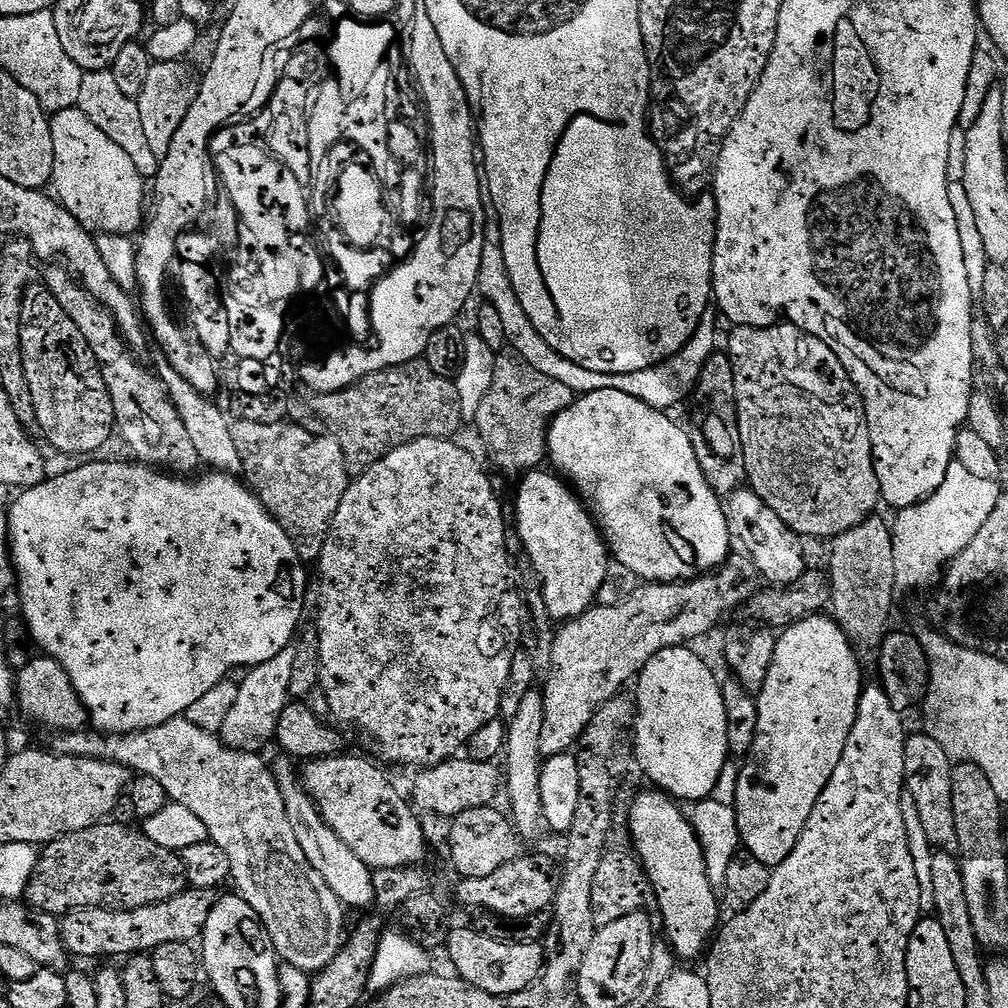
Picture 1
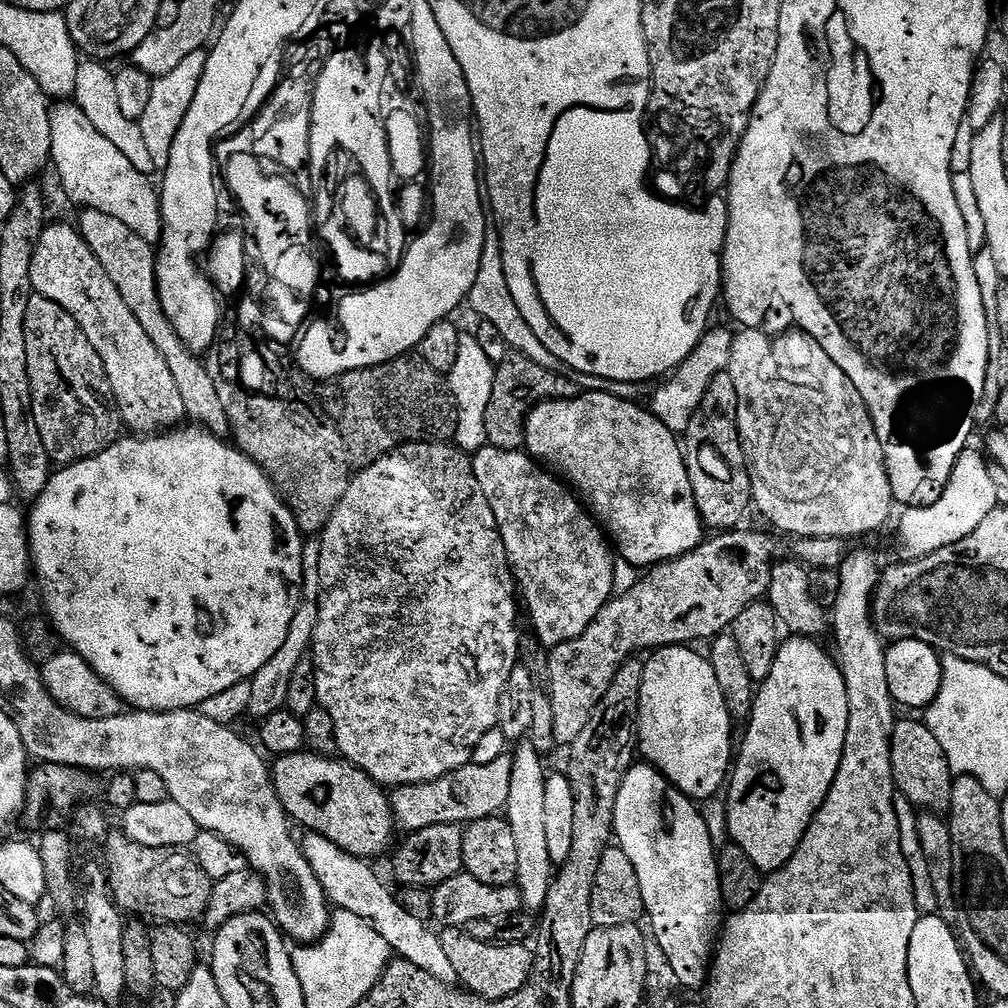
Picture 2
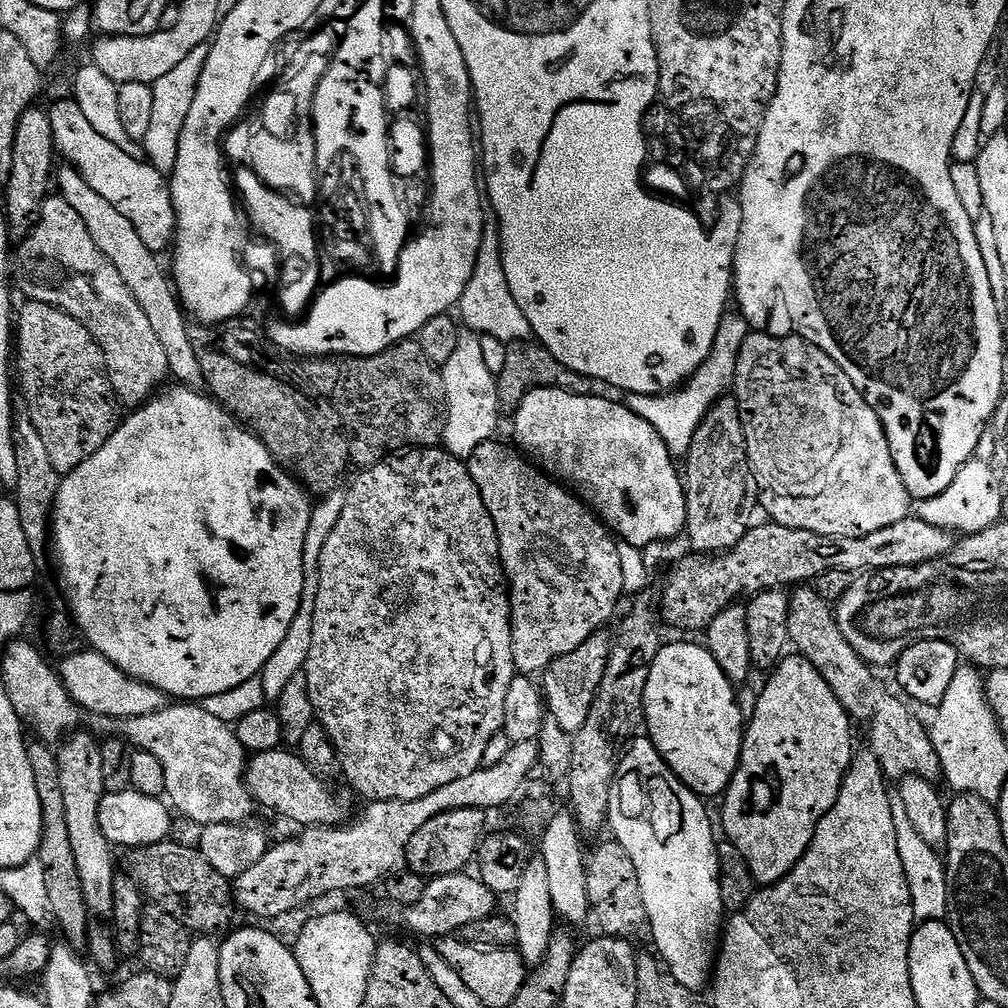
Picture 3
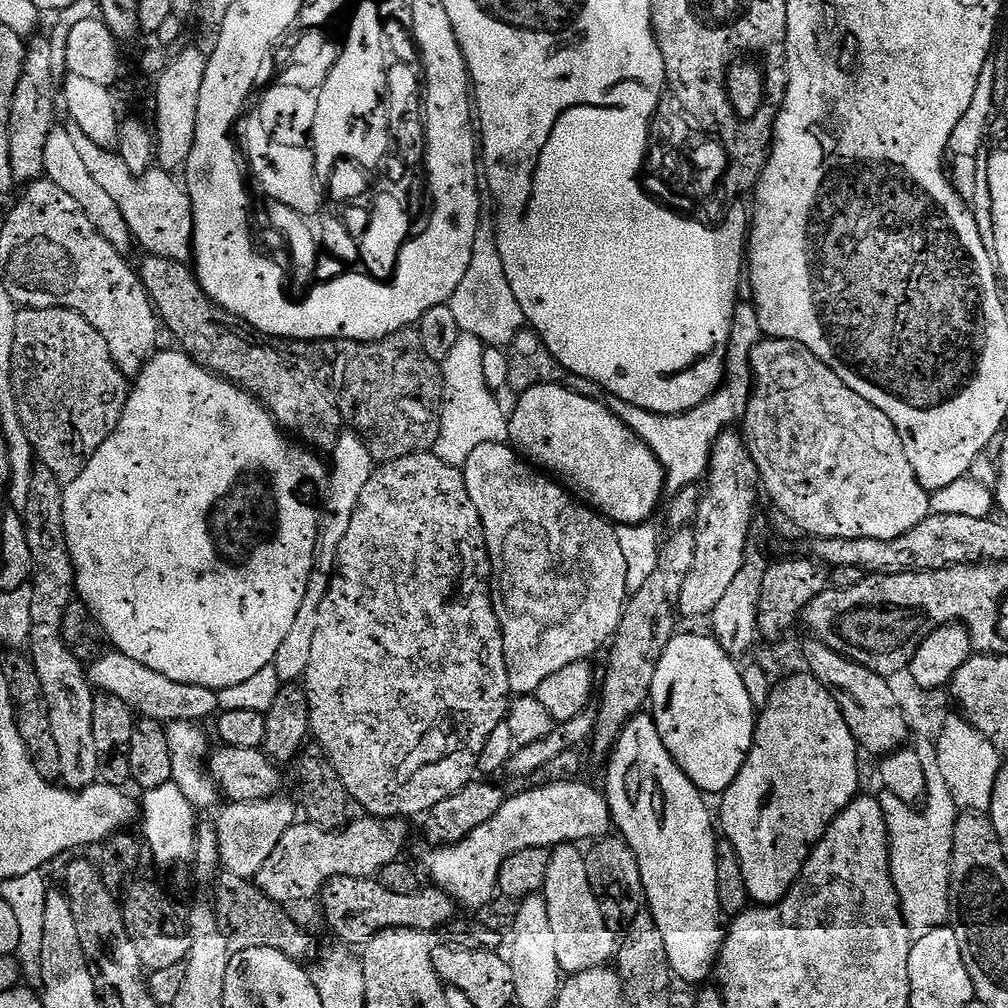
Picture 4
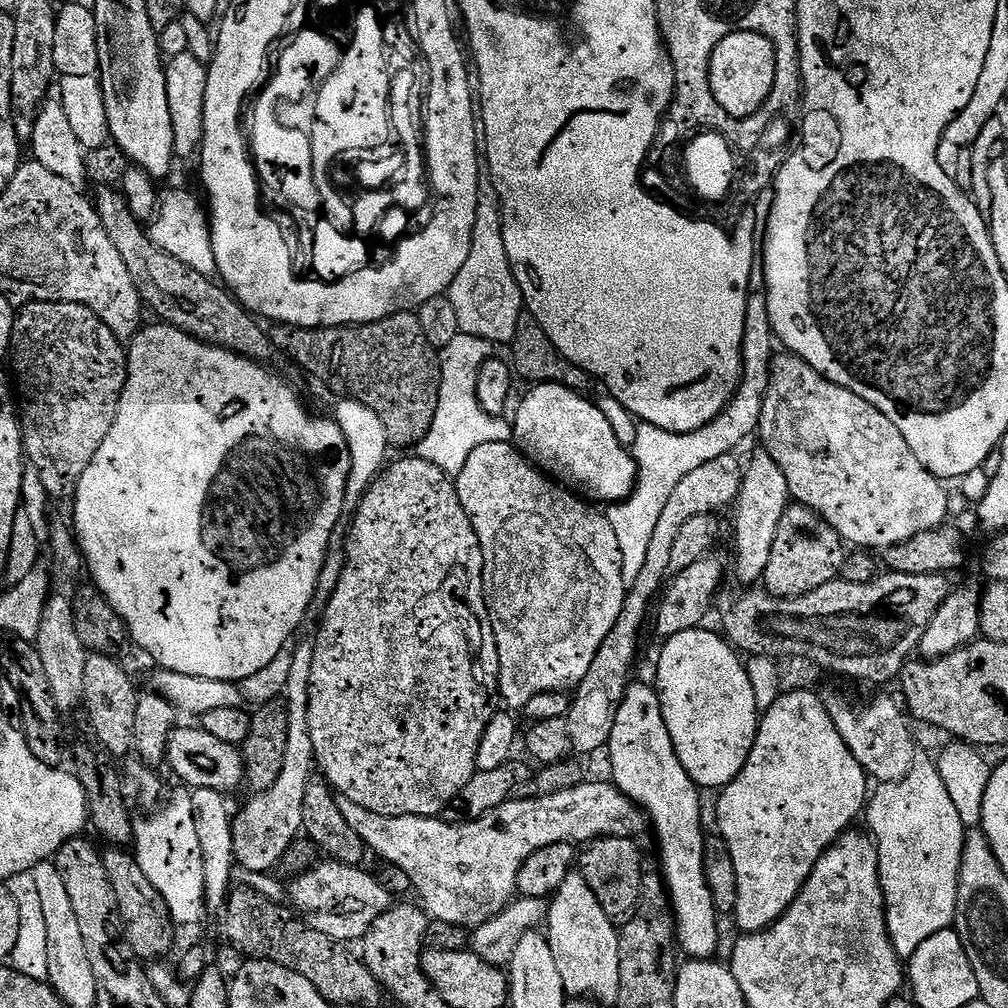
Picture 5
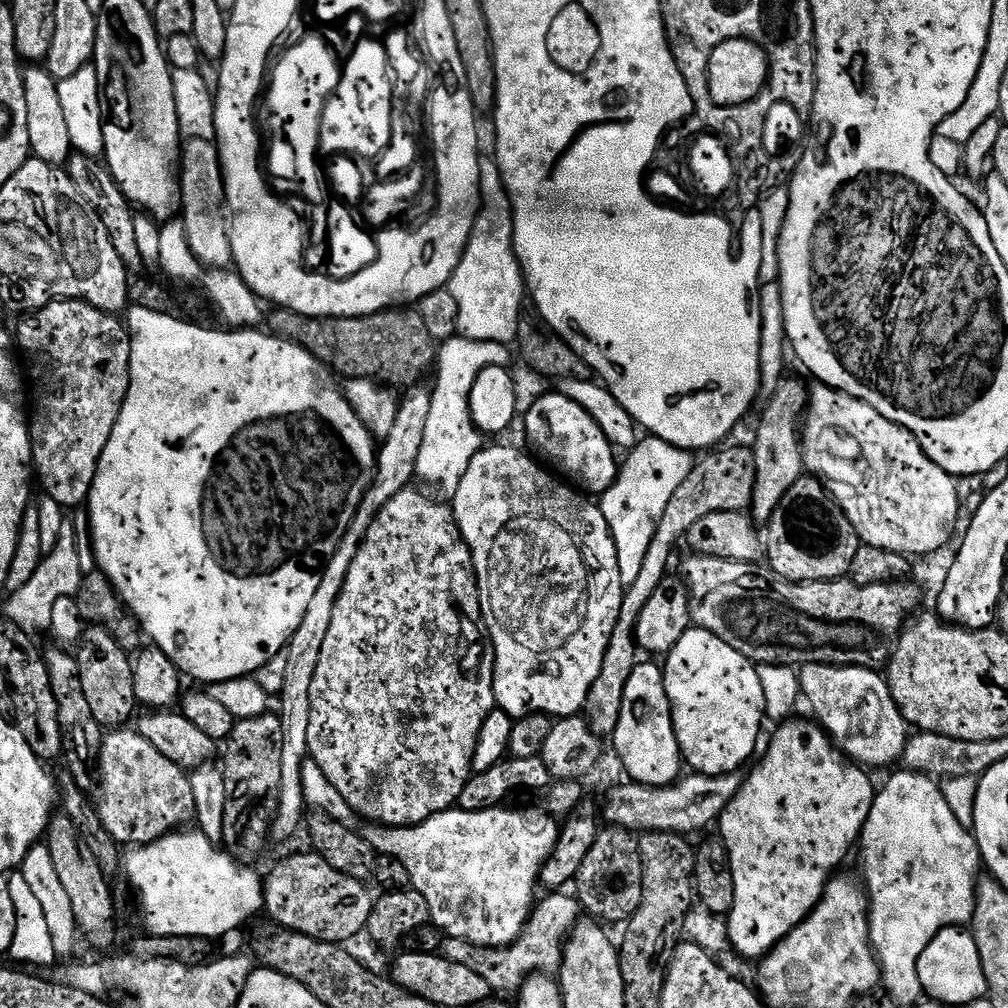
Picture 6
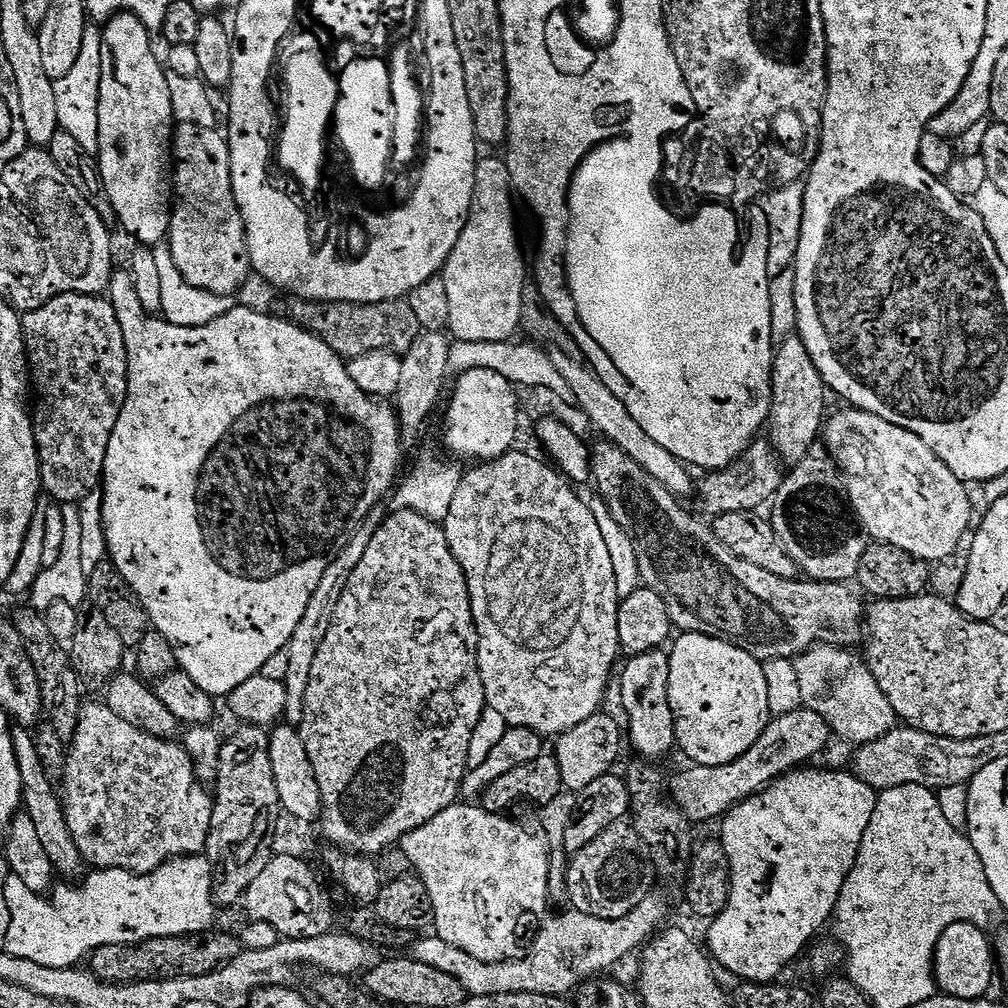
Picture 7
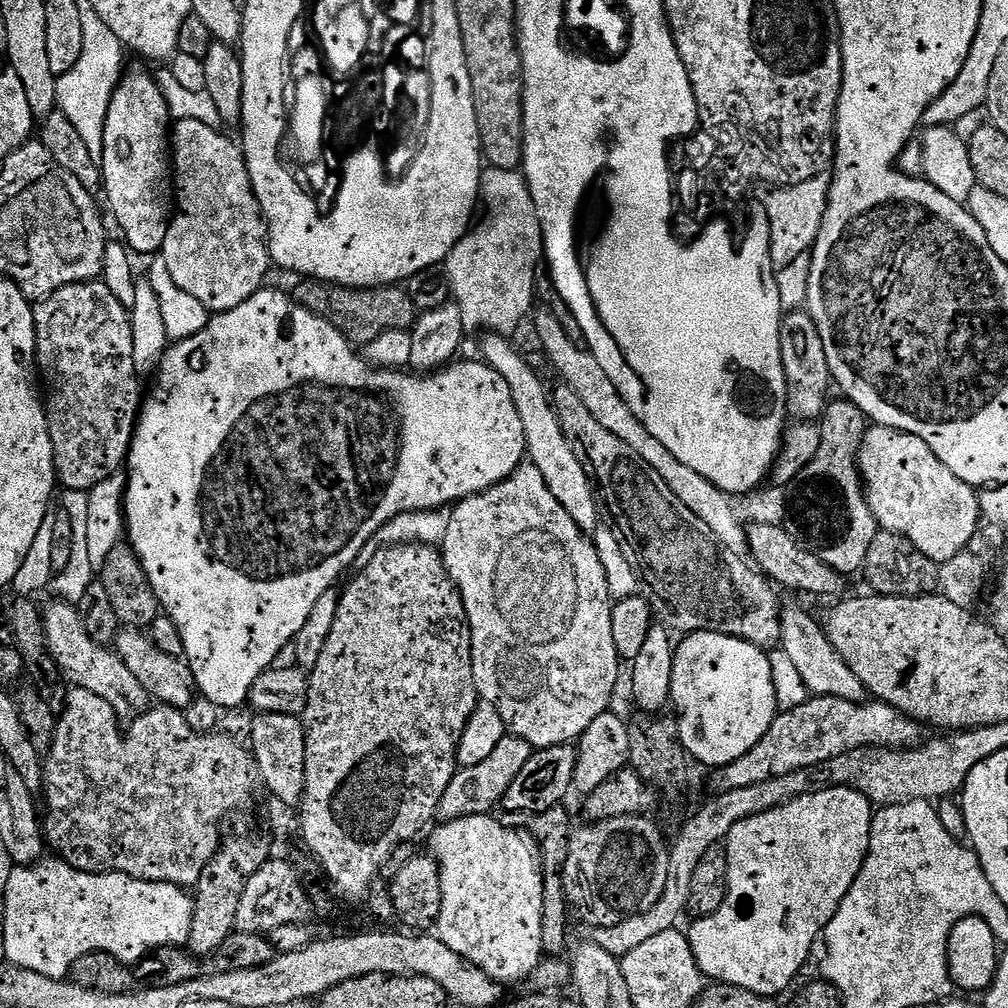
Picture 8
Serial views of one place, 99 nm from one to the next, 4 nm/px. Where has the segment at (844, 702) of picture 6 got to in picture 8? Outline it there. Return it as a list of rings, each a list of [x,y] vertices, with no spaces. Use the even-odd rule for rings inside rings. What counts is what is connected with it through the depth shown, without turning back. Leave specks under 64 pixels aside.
[[[796,604],[783,605],[780,613],[780,644],[782,651],[790,654],[794,666],[802,673],[812,696],[833,696],[857,702],[865,699],[866,693],[858,674],[854,674],[854,670],[846,666],[842,654],[838,654],[838,650],[834,650],[834,646],[828,641],[821,621],[815,620],[806,609],[799,608]]]

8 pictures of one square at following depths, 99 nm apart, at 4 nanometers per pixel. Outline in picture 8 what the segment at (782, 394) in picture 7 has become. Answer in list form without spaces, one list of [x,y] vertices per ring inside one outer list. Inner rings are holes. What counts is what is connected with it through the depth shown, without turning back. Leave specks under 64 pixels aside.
[[[806,310],[799,312],[784,312],[780,322],[780,345],[782,346],[782,370],[786,370],[786,394],[788,395],[788,415],[800,422],[816,422],[824,415],[825,408],[830,403],[830,395],[828,396],[828,387],[833,387],[832,371],[830,370],[830,362],[826,362],[826,349],[822,346],[822,338],[818,335],[818,328],[814,326],[814,318],[810,318],[810,314]]]

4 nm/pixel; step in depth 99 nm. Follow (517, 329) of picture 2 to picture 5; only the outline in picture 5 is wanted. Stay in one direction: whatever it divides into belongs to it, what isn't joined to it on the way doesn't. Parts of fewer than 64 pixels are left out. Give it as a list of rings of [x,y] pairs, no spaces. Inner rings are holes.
[[[481,174],[478,178],[478,206],[474,218],[474,238],[470,242],[470,258],[466,258],[466,266],[458,270],[446,294],[450,302],[454,302],[458,326],[463,335],[482,338],[493,346],[507,345],[512,341],[518,318],[525,311],[524,299],[510,270],[500,201],[496,199],[492,178],[487,174]]]

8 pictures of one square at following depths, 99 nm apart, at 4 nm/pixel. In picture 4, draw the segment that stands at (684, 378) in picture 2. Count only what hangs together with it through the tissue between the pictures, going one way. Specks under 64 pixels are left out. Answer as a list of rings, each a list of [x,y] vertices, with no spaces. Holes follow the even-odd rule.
[[[751,302],[737,303],[730,326],[728,362],[724,382],[708,400],[699,404],[694,410],[683,412],[677,416],[659,416],[650,410],[642,410],[630,402],[622,402],[618,399],[611,401],[610,407],[616,413],[616,417],[625,426],[631,428],[635,436],[644,439],[646,446],[650,446],[650,450],[664,467],[666,488],[669,493],[678,493],[683,488],[703,481],[708,471],[708,459],[712,453],[714,442],[724,432],[743,421],[748,399],[752,396],[750,354],[760,339],[762,339],[762,333],[758,326],[755,304]]]

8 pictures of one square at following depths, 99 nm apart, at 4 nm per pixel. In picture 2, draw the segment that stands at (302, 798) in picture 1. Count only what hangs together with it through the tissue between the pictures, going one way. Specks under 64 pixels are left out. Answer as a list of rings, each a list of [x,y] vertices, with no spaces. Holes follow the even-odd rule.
[[[305,831],[303,835],[302,847],[306,862],[310,862],[324,895],[336,908],[346,910],[350,914],[358,914],[362,922],[374,926],[374,930],[378,930],[378,934],[386,938],[386,942],[399,959],[414,962],[418,970],[426,970],[426,974],[434,974],[438,982],[453,986],[460,984],[458,974],[454,974],[454,966],[446,955],[446,950],[442,950],[439,935],[435,931],[432,933],[425,921],[414,918],[414,914],[406,914],[406,910],[402,910],[393,889],[388,889],[376,877],[376,872],[368,865],[371,863],[367,859],[343,852],[337,844],[330,842],[330,838],[317,832]]]

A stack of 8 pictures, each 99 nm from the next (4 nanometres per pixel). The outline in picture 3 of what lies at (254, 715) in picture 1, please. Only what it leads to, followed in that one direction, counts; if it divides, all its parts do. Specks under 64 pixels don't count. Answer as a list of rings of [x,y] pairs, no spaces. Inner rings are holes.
[[[333,490],[313,503],[310,514],[310,530],[306,530],[306,546],[302,554],[304,585],[302,586],[298,614],[294,614],[294,622],[290,622],[290,630],[286,630],[286,638],[282,638],[282,646],[278,646],[278,650],[274,650],[274,654],[270,654],[266,666],[258,677],[262,684],[265,701],[274,702],[277,700],[282,694],[282,690],[286,690],[290,678],[294,678],[294,674],[302,672],[304,664],[310,658],[310,646],[314,642],[314,602],[318,598],[318,574],[320,573],[322,546],[326,546],[326,538],[330,538],[334,526],[338,526],[338,518],[342,518],[344,497],[343,491]]]

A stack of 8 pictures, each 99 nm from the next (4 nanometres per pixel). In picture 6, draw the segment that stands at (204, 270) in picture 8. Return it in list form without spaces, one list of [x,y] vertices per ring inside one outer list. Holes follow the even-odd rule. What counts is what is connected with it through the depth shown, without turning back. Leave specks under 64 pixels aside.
[[[184,140],[180,149],[178,175],[180,212],[190,250],[202,265],[227,269],[232,264],[232,243],[228,237],[230,220],[226,215],[219,148],[211,140]]]

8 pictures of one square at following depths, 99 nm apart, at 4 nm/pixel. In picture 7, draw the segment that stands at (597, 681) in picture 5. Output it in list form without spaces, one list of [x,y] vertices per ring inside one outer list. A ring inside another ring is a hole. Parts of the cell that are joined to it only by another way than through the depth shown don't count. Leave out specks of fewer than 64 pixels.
[[[757,438],[753,440],[747,452],[743,452],[740,457],[730,466],[717,468],[709,471],[704,481],[699,481],[698,496],[704,503],[704,508],[712,512],[713,517],[734,514],[735,512],[755,512],[763,509],[774,497],[776,491],[780,489],[780,483],[784,481],[786,475],[785,465],[776,454],[775,448],[767,439]]]

